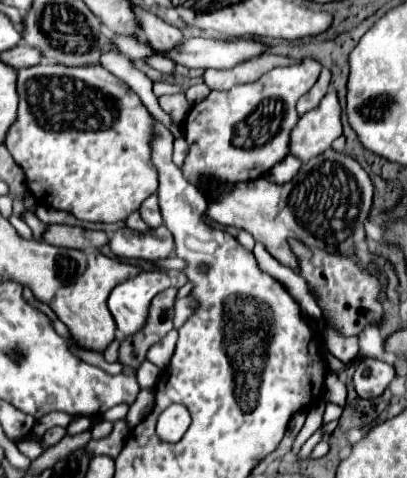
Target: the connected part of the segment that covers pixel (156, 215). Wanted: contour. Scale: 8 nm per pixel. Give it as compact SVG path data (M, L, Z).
M153 193L149 199L145 199L139 207L139 215L141 219L149 225L149 227L159 227L163 225L163 219L161 219L161 213L159 213L159 201L157 201L157 193Z

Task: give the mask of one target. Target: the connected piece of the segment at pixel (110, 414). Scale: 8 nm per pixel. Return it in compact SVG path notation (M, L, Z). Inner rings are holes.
M119 404L103 413L102 418L110 422L115 422L119 419L124 419L128 410L129 406L127 404Z

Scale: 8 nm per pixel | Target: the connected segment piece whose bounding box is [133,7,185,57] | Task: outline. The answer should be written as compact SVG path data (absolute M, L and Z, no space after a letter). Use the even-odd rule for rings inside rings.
M133 7L133 11L141 17L141 35L149 41L149 45L155 49L157 55L169 55L171 51L177 51L181 43L185 41L181 29L165 23L163 19Z

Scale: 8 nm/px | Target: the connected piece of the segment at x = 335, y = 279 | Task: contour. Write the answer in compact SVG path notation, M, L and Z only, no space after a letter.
M289 239L291 251L299 261L299 275L307 281L311 293L315 295L319 307L323 309L323 317L329 327L337 329L341 335L351 337L359 335L367 325L379 323L383 319L381 297L381 281L361 269L355 257L343 257L335 253L327 253L325 249L307 247L297 239Z

